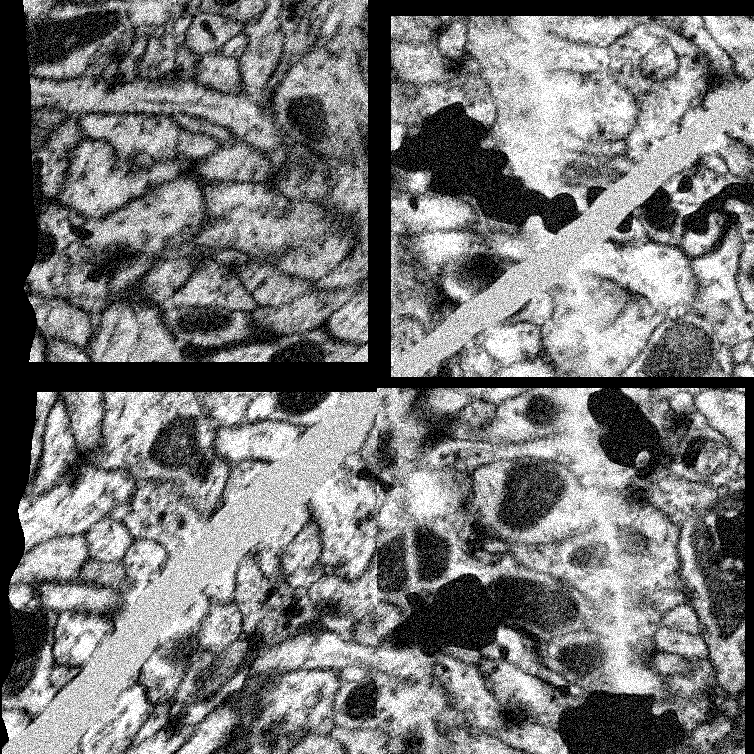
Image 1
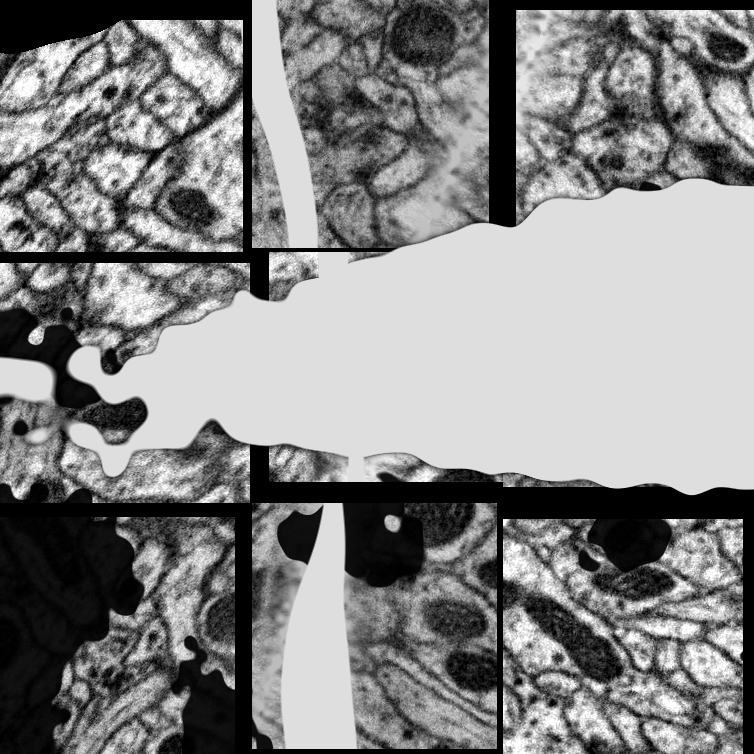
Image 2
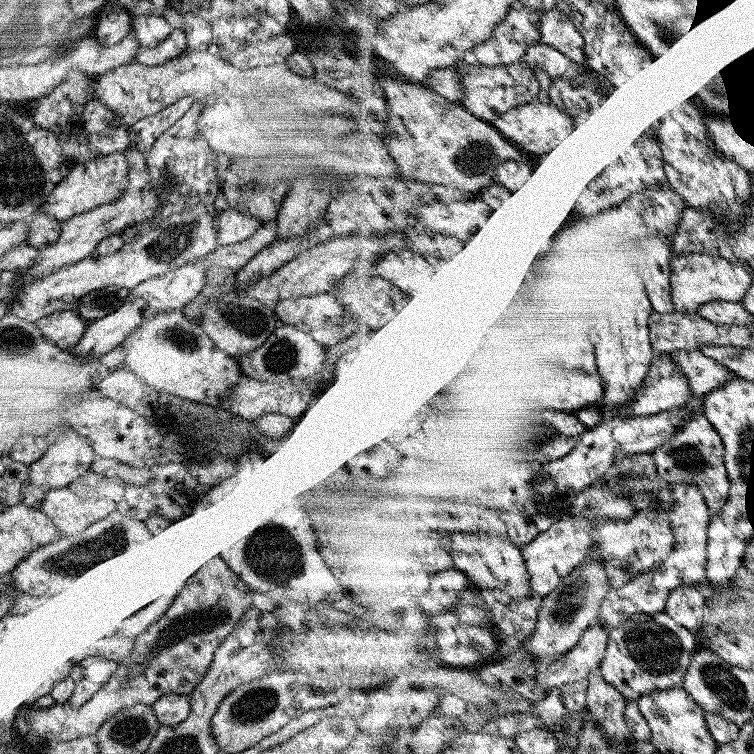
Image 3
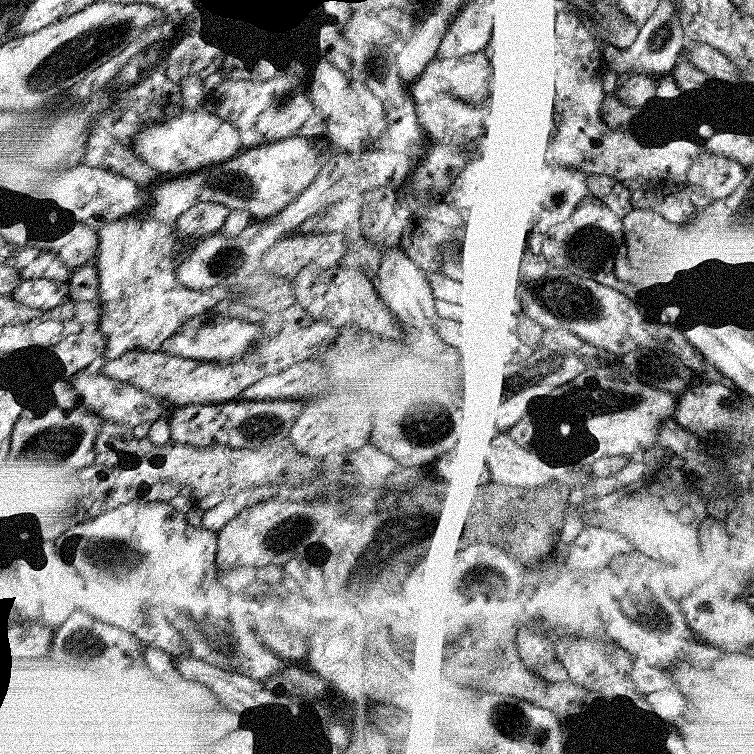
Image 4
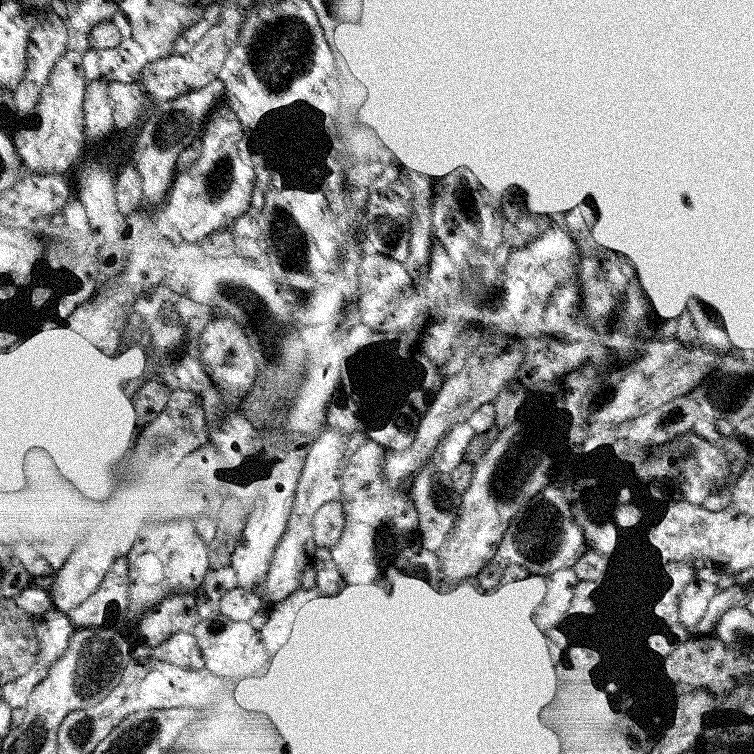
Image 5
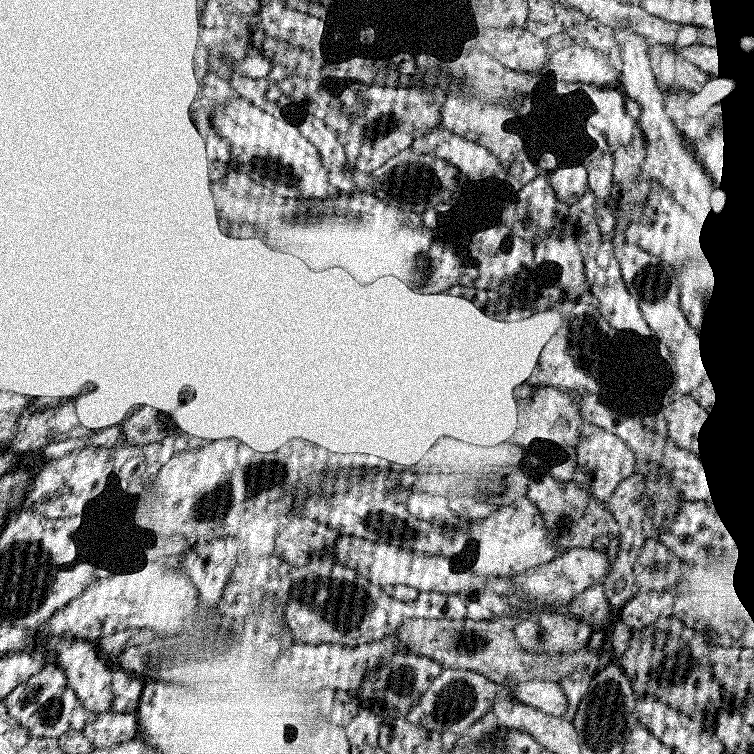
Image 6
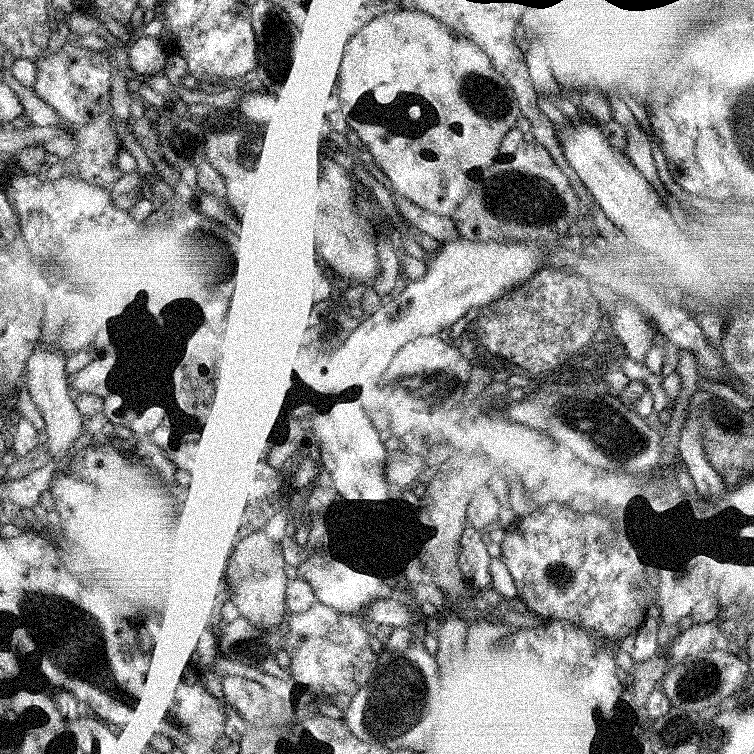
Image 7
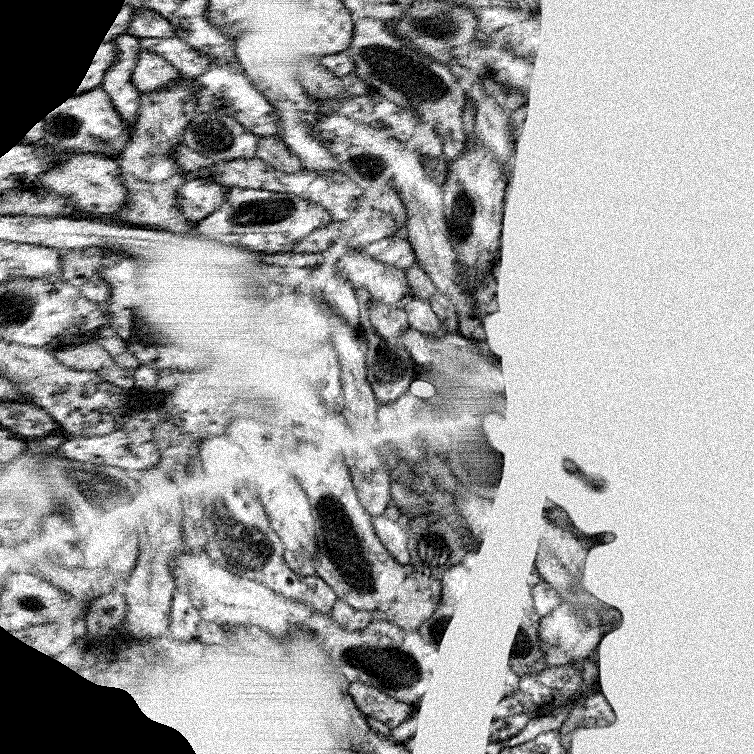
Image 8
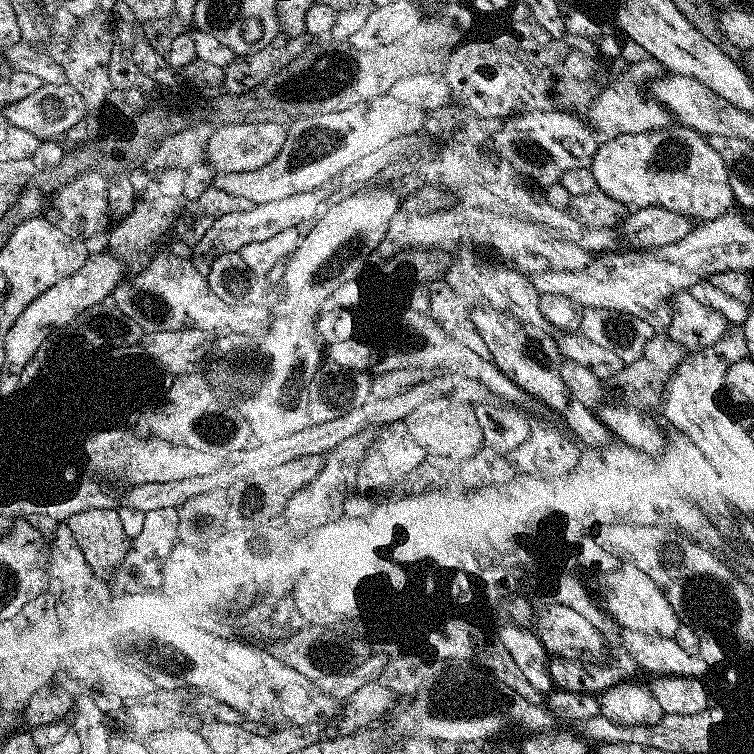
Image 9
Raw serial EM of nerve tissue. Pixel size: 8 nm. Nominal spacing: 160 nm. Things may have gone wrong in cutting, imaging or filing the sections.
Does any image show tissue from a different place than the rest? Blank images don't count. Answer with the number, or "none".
7

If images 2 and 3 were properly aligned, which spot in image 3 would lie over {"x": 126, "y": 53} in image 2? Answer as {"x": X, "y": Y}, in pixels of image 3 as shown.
{"x": 529, "y": 28}

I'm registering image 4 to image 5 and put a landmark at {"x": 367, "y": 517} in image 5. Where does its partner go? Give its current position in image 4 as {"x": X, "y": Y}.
{"x": 600, "y": 421}

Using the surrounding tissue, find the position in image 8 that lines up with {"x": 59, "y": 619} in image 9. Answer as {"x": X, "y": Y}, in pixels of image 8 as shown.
{"x": 538, "y": 722}

